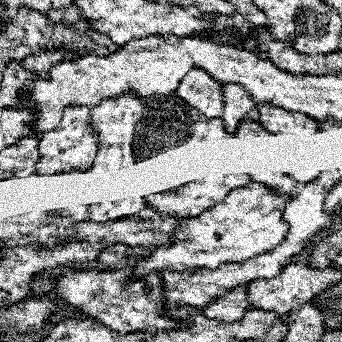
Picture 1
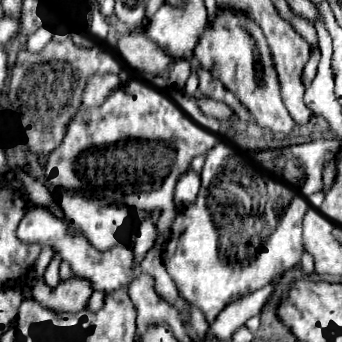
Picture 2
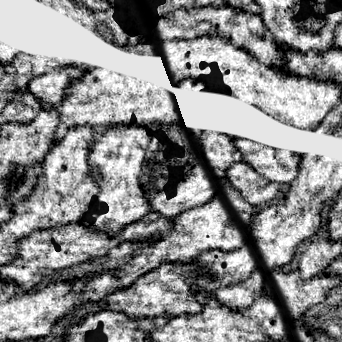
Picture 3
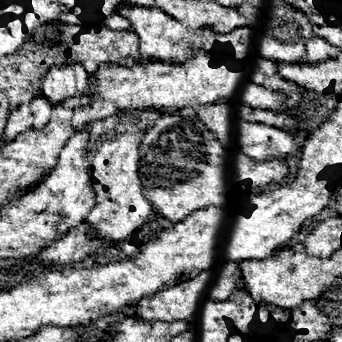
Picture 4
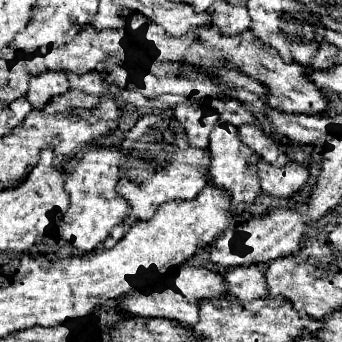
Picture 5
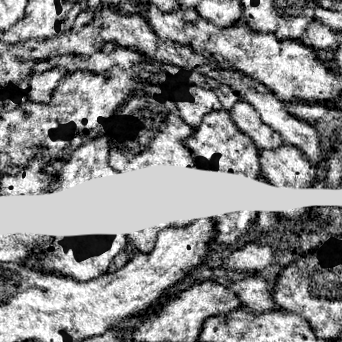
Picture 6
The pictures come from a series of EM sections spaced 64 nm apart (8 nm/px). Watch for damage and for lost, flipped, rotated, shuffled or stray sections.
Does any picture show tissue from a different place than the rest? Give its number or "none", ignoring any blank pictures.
2

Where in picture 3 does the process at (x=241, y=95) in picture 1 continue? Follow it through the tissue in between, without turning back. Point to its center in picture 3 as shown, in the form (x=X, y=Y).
(x=220, y=154)

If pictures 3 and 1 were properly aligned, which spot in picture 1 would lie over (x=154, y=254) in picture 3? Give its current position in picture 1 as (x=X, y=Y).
(x=145, y=262)

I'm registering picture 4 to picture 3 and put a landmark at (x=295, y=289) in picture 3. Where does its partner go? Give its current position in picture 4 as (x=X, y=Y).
(x=297, y=267)

